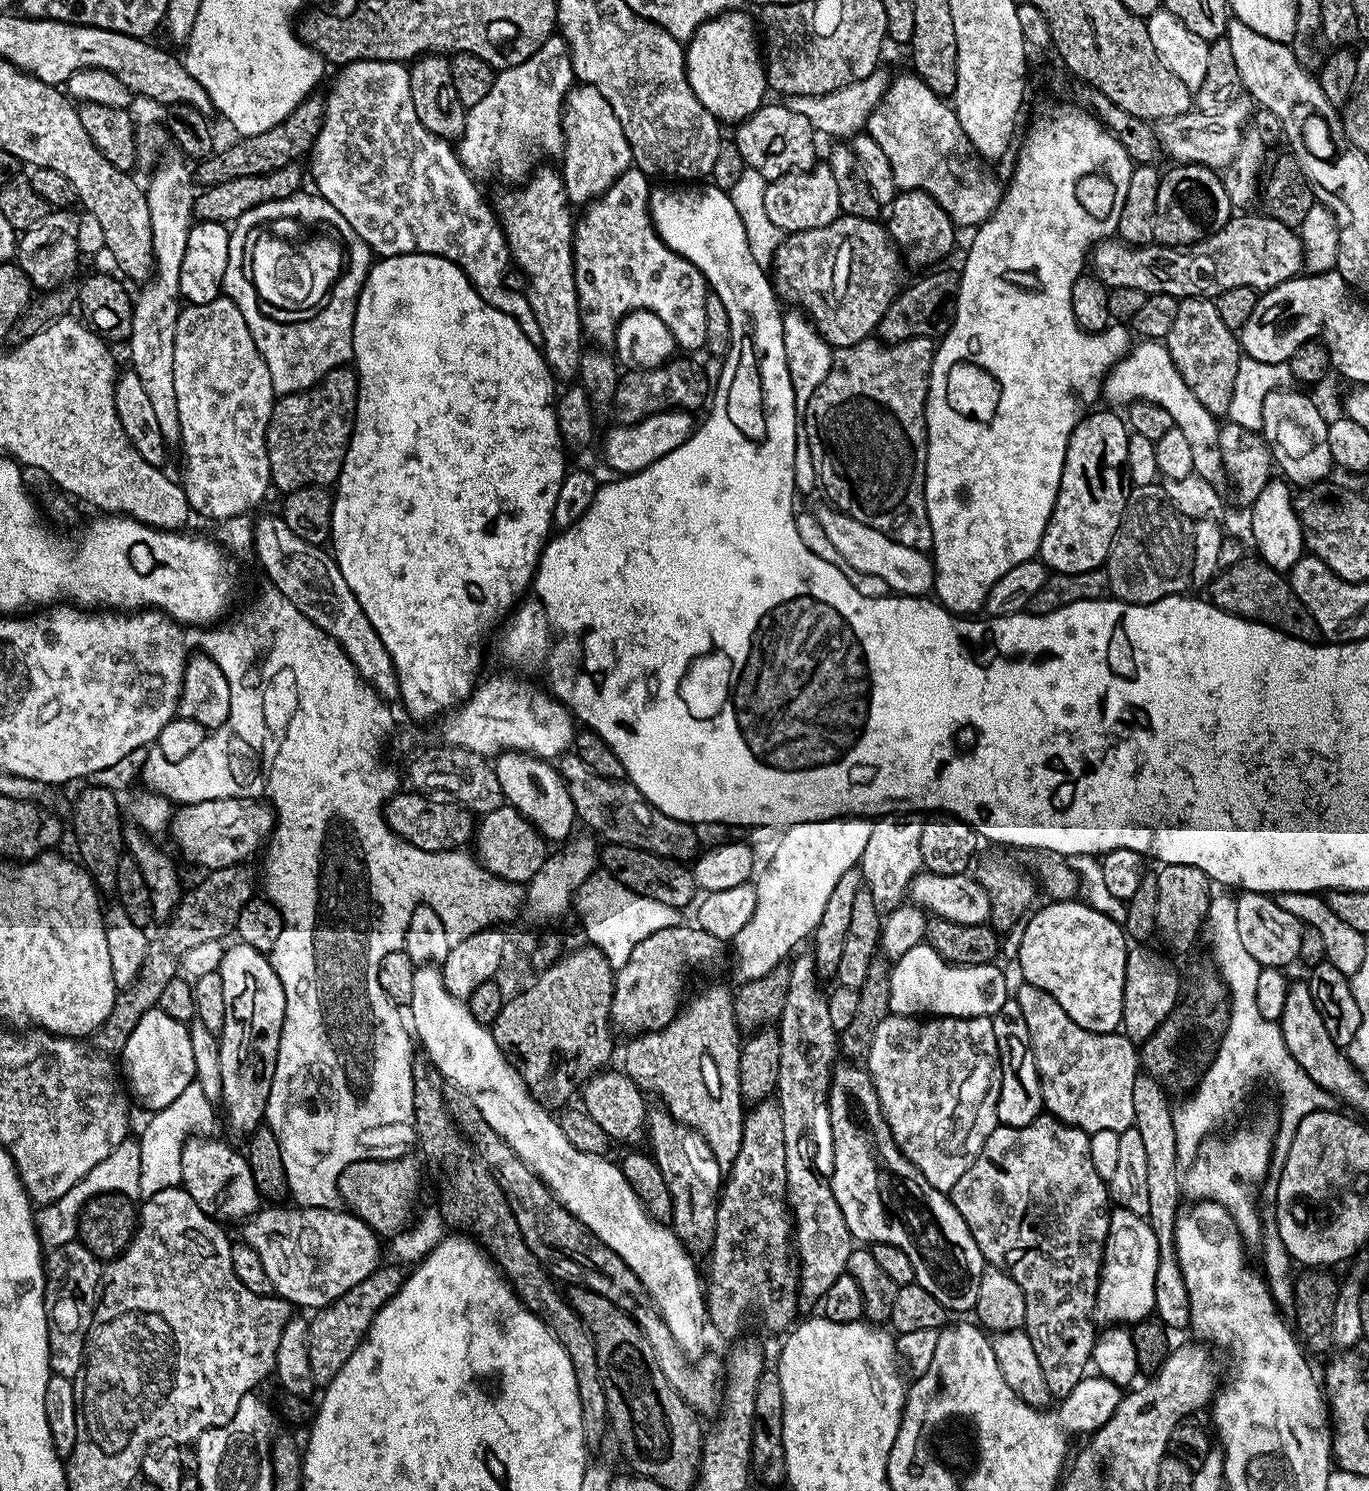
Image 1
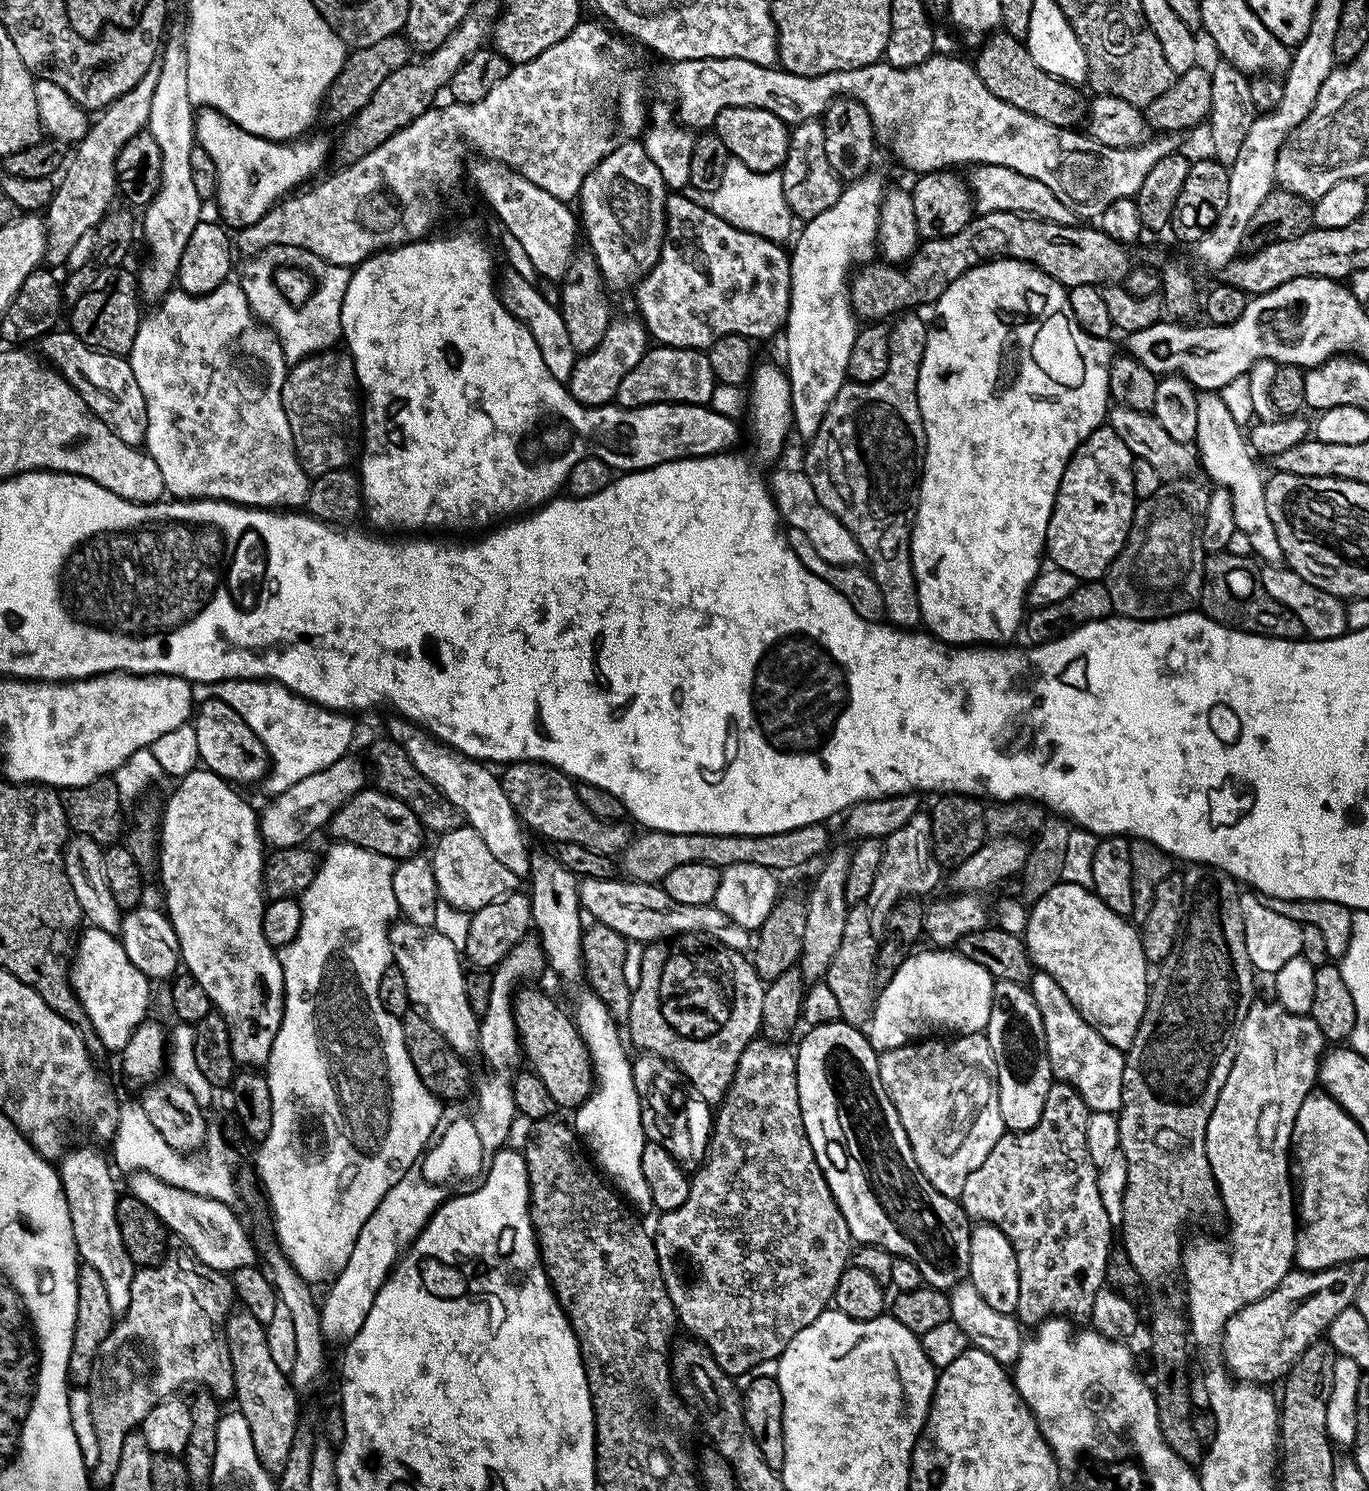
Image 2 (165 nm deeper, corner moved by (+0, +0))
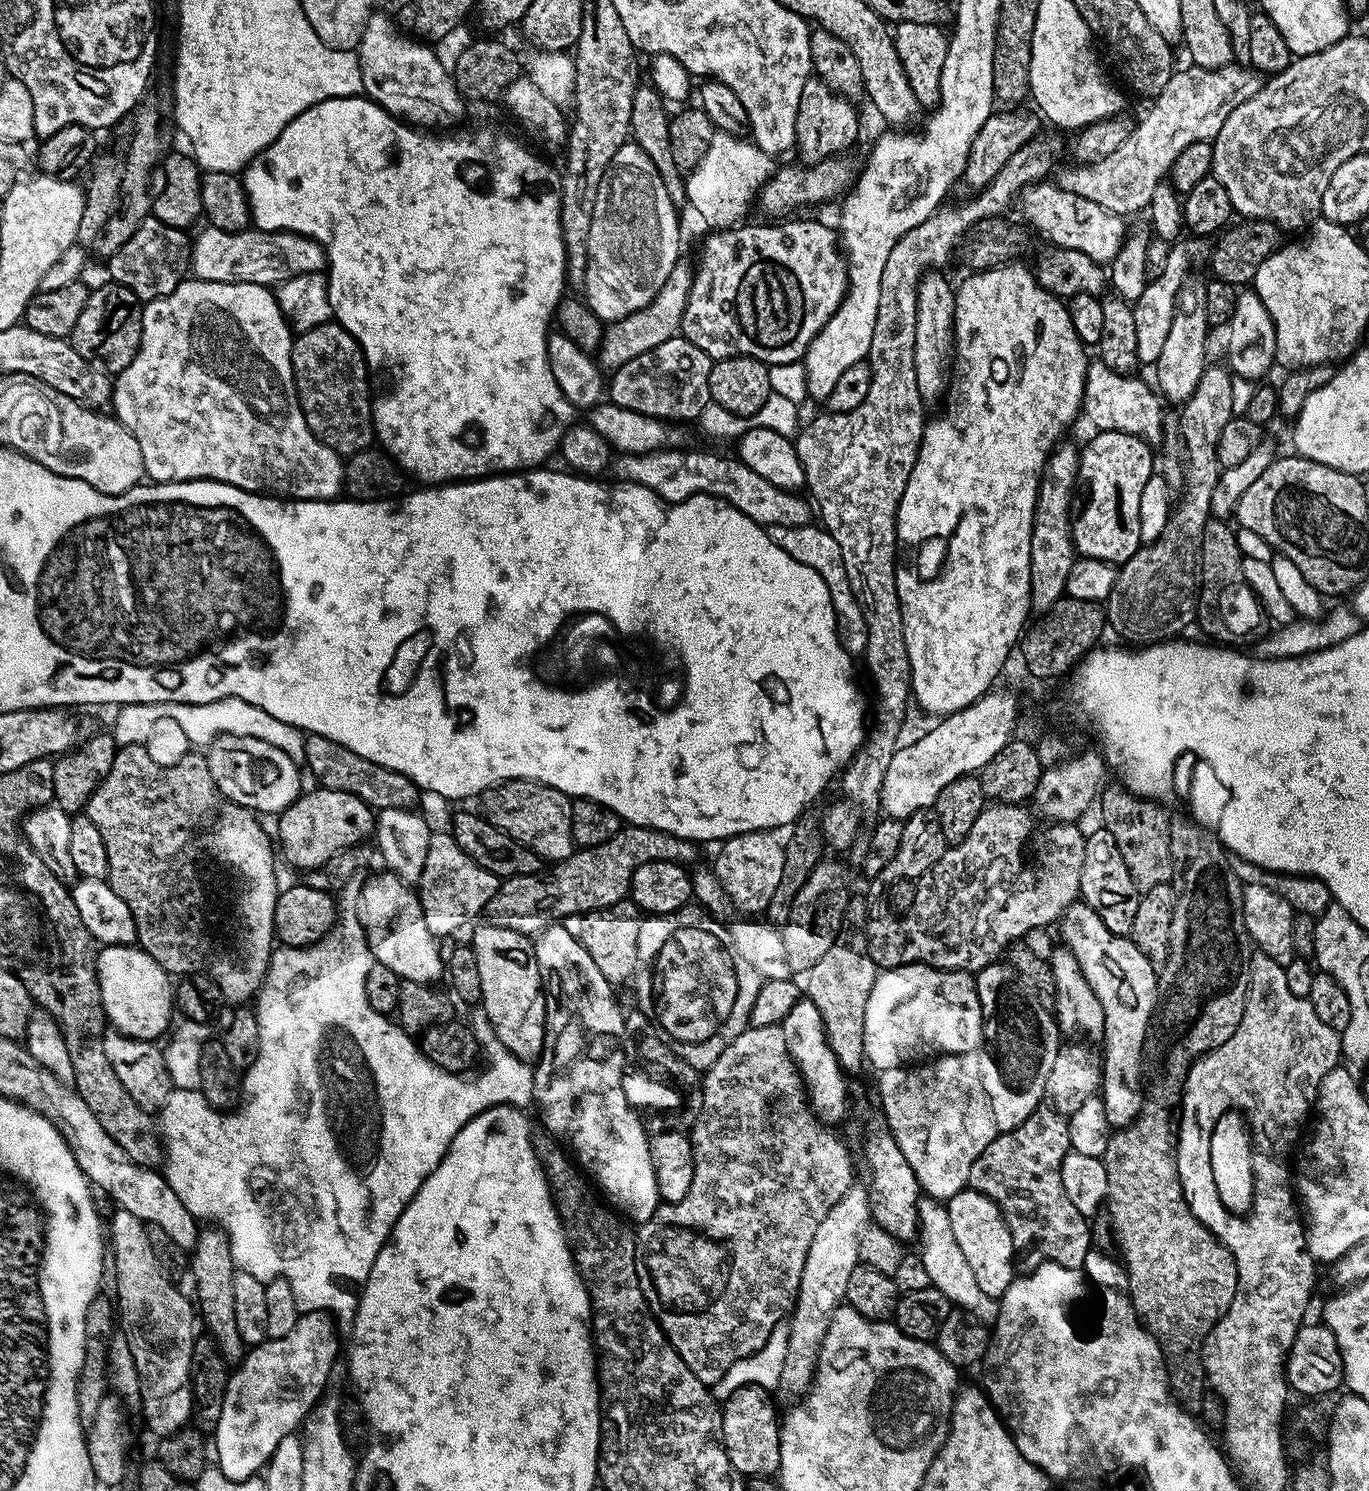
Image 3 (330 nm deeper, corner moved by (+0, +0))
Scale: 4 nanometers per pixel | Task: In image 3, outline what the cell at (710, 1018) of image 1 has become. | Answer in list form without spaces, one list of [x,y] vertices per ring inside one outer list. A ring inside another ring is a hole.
[[[685,906],[676,912],[648,914],[641,919],[638,930],[638,966],[634,977],[634,987],[637,992],[637,1009],[658,1030],[658,1038],[662,1038],[662,1042],[666,1042],[666,1046],[670,1046],[670,1050],[674,1050],[674,1054],[678,1054],[678,1058],[690,1062],[690,1066],[706,1070],[710,1066],[714,1066],[714,1062],[718,1062],[718,1058],[722,1058],[722,1050],[726,1050],[726,1046],[730,1046],[730,1042],[734,1042],[734,1038],[738,1038],[738,1034],[742,1034],[750,1027],[754,1000],[758,998],[762,977],[758,974],[758,970],[754,970],[754,966],[750,966],[747,956],[740,956],[738,950],[732,947],[731,931],[727,927],[723,928],[712,917],[715,915],[709,914],[703,907],[692,907]]]

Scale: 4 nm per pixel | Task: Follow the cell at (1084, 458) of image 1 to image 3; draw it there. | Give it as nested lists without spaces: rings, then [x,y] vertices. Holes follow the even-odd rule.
[[[1097,431],[1085,448],[1079,449],[1080,474],[1078,488],[1084,497],[1079,497],[1078,511],[1072,517],[1072,541],[1077,553],[1086,558],[1098,558],[1107,564],[1121,565],[1127,562],[1142,546],[1140,543],[1140,523],[1138,522],[1138,502],[1142,499],[1142,489],[1154,475],[1154,448],[1141,437],[1130,433]]]

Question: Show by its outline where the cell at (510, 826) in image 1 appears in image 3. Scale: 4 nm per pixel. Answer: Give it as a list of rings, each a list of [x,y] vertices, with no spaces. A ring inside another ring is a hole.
[[[433,831],[429,835],[426,866],[422,866],[418,895],[426,926],[430,926],[435,936],[444,938],[466,927],[479,912],[481,915],[501,883],[501,877],[490,874],[490,870],[482,870],[482,866],[478,866],[478,862],[474,862],[474,858],[470,858],[462,846],[458,846],[451,831]]]

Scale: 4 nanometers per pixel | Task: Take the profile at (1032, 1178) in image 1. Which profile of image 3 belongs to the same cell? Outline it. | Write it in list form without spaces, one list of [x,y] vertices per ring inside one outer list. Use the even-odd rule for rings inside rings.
[[[1088,1042],[1061,1043],[1054,1058],[1054,1070],[1050,1070],[1044,1097],[1040,1099],[1036,1113],[1022,1126],[1001,1131],[996,1141],[977,1158],[974,1166],[970,1166],[968,1187],[973,1188],[975,1192],[986,1194],[998,1205],[1000,1213],[1008,1223],[1008,1229],[1012,1232],[1012,1245],[1018,1257],[1019,1267],[1024,1270],[1031,1270],[1038,1264],[1049,1262],[1067,1268],[1083,1269],[1086,1254],[1094,1248],[1089,1217],[1078,1214],[1070,1198],[1066,1198],[1060,1173],[1060,1167],[1072,1148],[1072,1116],[1078,1114],[1082,1102],[1101,1091],[1104,1080],[1101,1053],[1097,1049],[1095,1052],[1091,1047],[1095,1048]]]

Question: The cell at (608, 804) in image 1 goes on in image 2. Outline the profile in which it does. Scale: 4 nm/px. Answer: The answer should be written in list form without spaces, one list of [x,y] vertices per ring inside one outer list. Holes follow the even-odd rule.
[[[520,760],[517,764],[507,765],[498,777],[521,825],[525,829],[533,828],[548,840],[556,840],[557,845],[574,842],[599,856],[616,858],[634,838],[634,832],[627,828],[627,823],[600,820],[590,814],[572,777],[559,768],[537,764],[535,760]]]

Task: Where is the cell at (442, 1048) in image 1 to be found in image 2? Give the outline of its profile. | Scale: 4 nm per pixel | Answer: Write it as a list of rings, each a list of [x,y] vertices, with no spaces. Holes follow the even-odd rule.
[[[407,922],[393,923],[388,929],[392,959],[398,970],[402,970],[402,978],[406,978],[409,1001],[428,1017],[456,1053],[468,1058],[471,1052],[477,1051],[480,1022],[474,1010],[470,1010],[470,1002],[466,1002],[466,968],[462,963],[461,949],[456,948],[443,931],[436,931],[435,927],[423,928]]]

